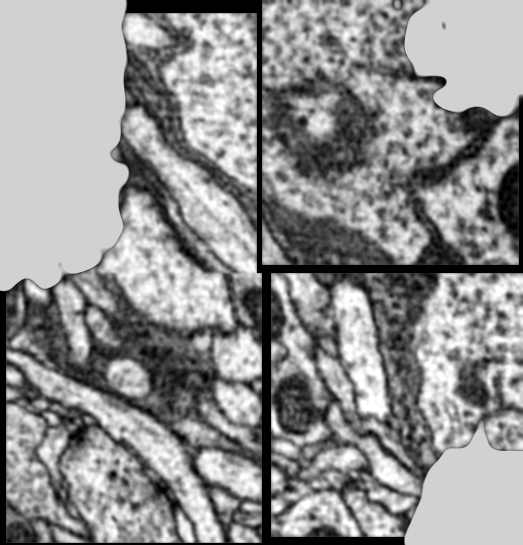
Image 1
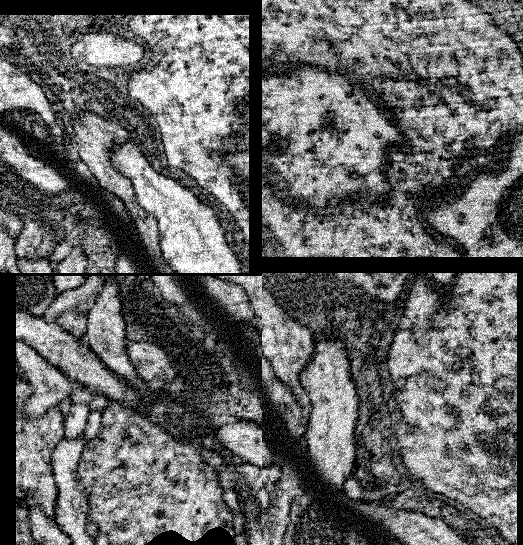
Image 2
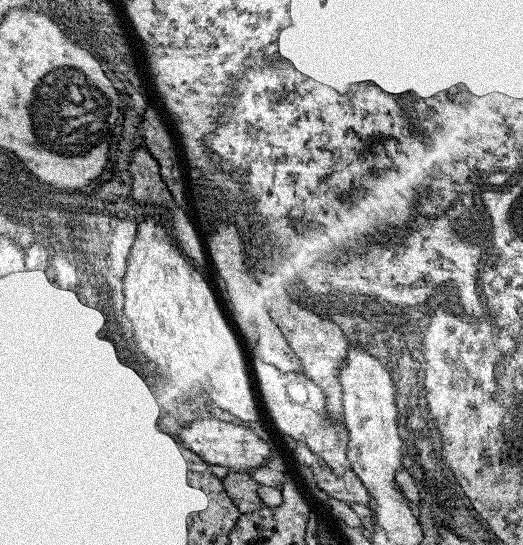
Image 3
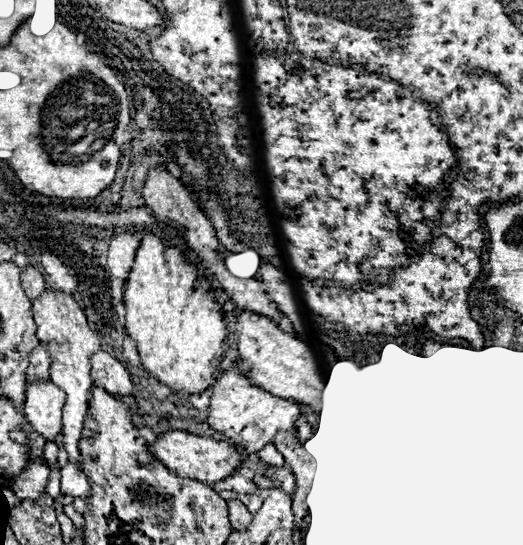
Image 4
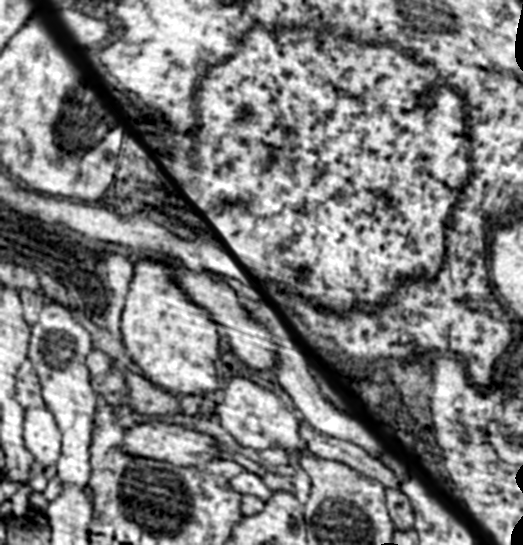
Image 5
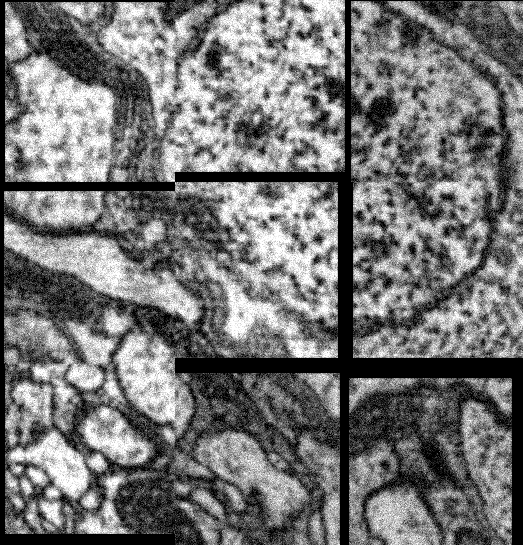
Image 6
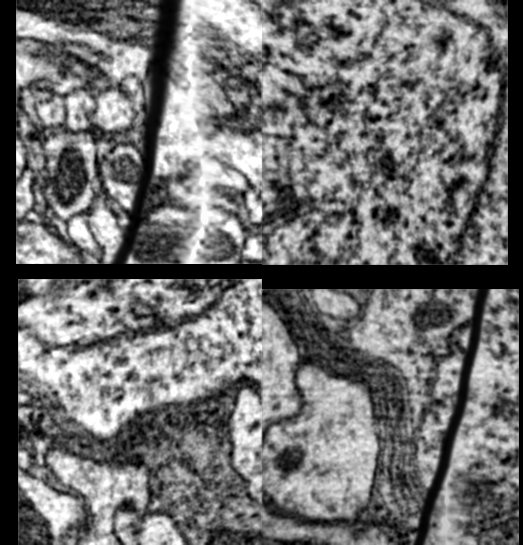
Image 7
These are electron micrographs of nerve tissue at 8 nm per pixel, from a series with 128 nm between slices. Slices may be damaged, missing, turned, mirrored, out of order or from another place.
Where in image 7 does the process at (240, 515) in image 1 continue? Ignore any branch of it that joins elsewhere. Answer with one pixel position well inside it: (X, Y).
(168, 216)

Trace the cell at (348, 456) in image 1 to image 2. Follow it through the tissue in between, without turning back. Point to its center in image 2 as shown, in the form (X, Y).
(267, 530)

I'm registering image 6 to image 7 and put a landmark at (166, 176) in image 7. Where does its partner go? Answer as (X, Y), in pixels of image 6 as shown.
(168, 436)

